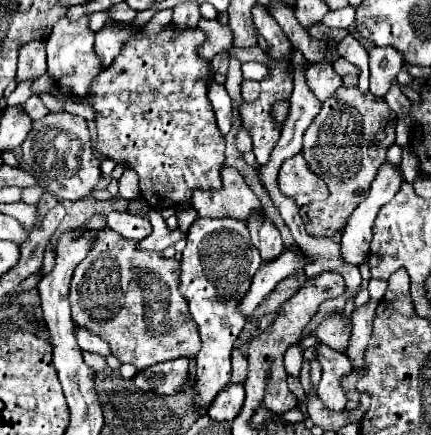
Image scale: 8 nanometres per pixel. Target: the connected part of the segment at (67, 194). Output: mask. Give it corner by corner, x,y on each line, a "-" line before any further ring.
47,114
33,122
33,128
21,144
23,166
37,178
37,184
61,200
81,200
95,190
101,178
99,160
93,152
87,120
75,114

